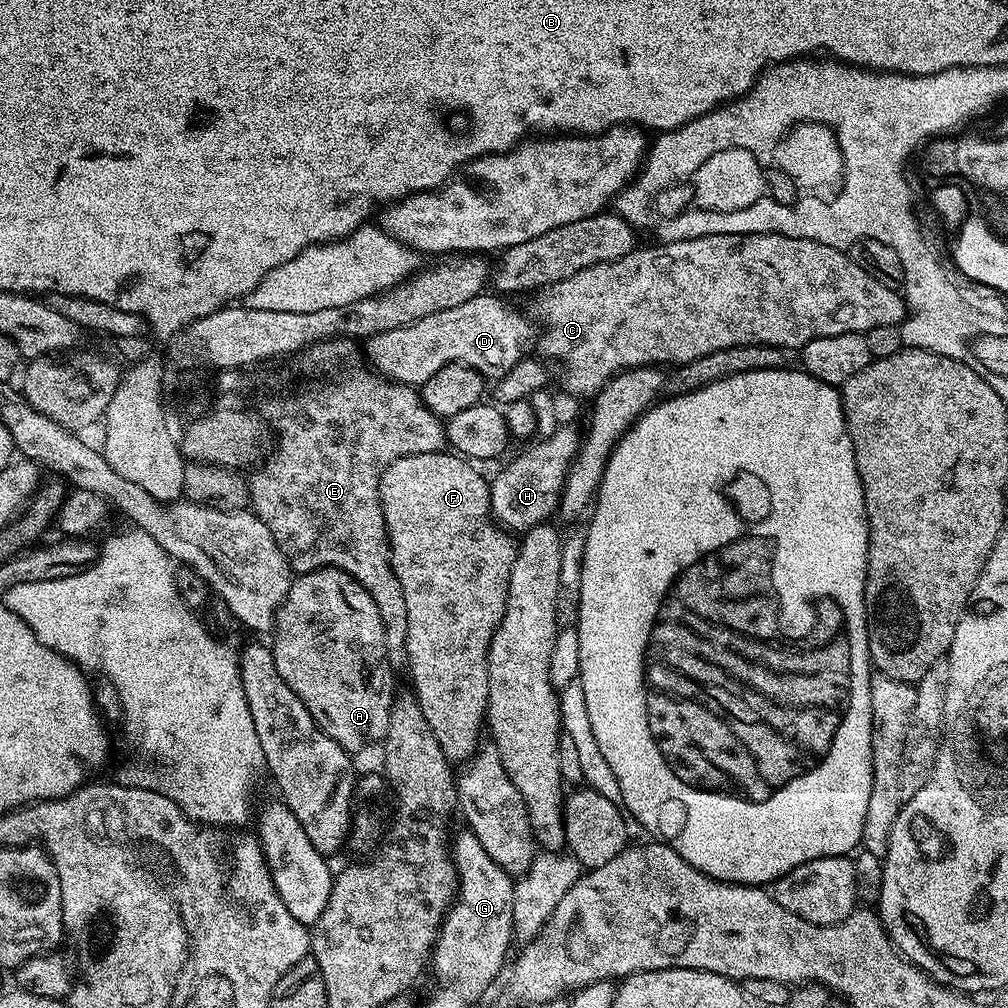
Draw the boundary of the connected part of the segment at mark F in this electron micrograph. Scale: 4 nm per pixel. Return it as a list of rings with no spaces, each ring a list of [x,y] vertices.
[[[441,450],[439,452],[431,452],[430,454],[410,454],[398,458],[394,462],[390,462],[390,466],[386,466],[386,470],[380,479],[380,503],[384,505],[384,521],[386,522],[386,530],[388,531],[388,553],[392,559],[392,573],[398,578],[398,582],[402,582],[402,598],[406,598],[406,646],[404,651],[406,653],[406,668],[407,671],[412,671],[412,688],[416,705],[422,710],[422,718],[426,718],[426,722],[430,726],[430,730],[434,734],[434,738],[438,738],[438,746],[442,750],[442,754],[450,762],[467,762],[476,755],[476,749],[481,747],[482,739],[480,740],[480,731],[485,731],[486,717],[488,714],[488,651],[490,650],[490,642],[496,633],[496,627],[502,622],[504,612],[506,610],[506,598],[508,597],[508,587],[510,586],[510,578],[512,577],[512,563],[516,560],[516,549],[518,547],[517,541],[512,541],[513,537],[509,535],[504,528],[497,526],[494,523],[491,512],[491,498],[489,496],[489,481],[482,473],[479,472],[479,467],[473,466],[467,459],[461,458],[459,455],[453,454],[448,450]]]

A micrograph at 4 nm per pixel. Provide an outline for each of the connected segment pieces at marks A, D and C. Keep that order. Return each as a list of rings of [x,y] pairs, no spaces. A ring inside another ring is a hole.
[[[321,568],[318,572],[297,575],[282,606],[276,611],[276,626],[270,633],[270,647],[282,682],[298,694],[316,725],[330,739],[338,742],[345,752],[356,754],[367,744],[379,745],[383,741],[390,726],[394,695],[388,689],[390,665],[384,645],[382,617],[378,614],[378,606],[374,606],[374,598],[366,594],[353,576],[335,568]]]
[[[496,294],[488,295],[475,296],[470,302],[462,302],[462,306],[430,314],[430,318],[422,318],[410,326],[367,337],[367,363],[385,380],[409,386],[422,386],[448,364],[464,364],[488,382],[499,380],[519,360],[525,359],[531,348],[533,351],[538,328],[518,309],[511,308],[504,301],[507,299]]]
[[[714,232],[701,234],[693,240],[679,240],[673,244],[661,243],[660,248],[644,248],[638,246],[630,254],[618,258],[614,262],[606,262],[580,270],[562,282],[549,284],[547,288],[539,289],[536,300],[536,312],[540,315],[539,323],[542,331],[538,336],[538,352],[549,361],[557,360],[564,371],[564,388],[572,396],[595,397],[597,392],[606,386],[608,380],[614,379],[619,372],[627,368],[650,368],[653,366],[675,366],[691,360],[702,358],[702,354],[714,354],[714,350],[726,350],[730,346],[746,346],[747,344],[765,344],[785,350],[799,350],[806,342],[814,338],[826,338],[830,334],[846,334],[847,332],[869,332],[874,326],[899,325],[900,319],[906,316],[904,297],[897,289],[882,286],[862,266],[850,259],[847,251],[834,246],[822,246],[820,240],[806,238],[790,238],[782,234],[748,234],[743,232]]]

